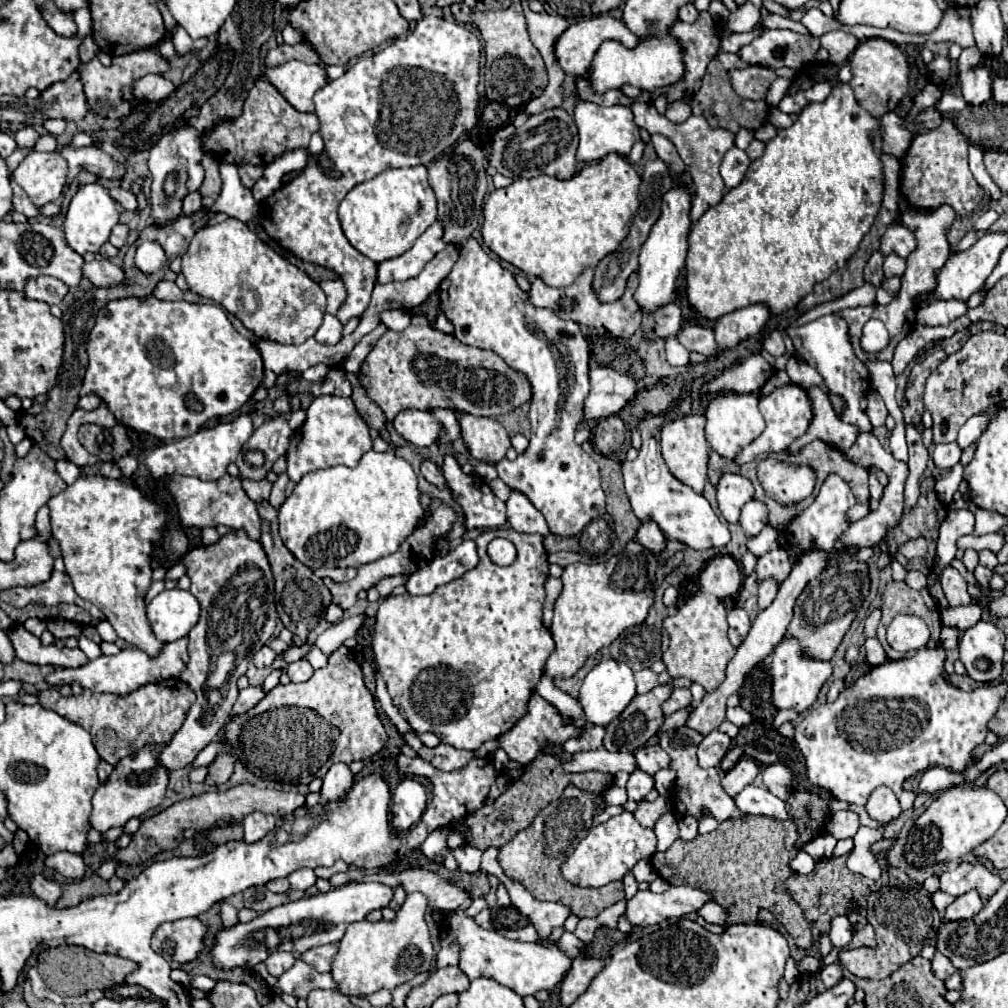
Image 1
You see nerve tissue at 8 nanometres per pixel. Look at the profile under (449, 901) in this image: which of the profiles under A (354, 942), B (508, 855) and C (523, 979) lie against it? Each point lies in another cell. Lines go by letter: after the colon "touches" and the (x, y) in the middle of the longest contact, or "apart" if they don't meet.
A: touches (425, 895)
B: apart
C: touches (455, 910)

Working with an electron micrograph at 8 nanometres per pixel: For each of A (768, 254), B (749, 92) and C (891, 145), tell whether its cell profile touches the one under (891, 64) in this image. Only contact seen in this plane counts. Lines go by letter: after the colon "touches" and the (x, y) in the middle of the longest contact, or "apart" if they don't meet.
A: touches (860, 102)
B: apart
C: touches (886, 112)

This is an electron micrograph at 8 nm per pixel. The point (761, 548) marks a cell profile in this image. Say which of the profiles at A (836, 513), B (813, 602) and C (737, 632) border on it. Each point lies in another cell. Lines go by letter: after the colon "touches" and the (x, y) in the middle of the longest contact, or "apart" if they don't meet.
A: touches (774, 547)
B: apart
C: apart

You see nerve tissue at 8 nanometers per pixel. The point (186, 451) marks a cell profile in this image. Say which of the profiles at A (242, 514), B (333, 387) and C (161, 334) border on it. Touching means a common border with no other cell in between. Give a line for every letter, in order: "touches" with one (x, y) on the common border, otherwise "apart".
A: touches (198, 477)
B: apart
C: touches (185, 436)

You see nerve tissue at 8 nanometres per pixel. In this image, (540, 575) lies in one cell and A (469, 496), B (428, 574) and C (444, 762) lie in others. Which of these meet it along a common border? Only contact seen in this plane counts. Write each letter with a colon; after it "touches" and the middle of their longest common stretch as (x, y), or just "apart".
A: touches (494, 527)
B: touches (451, 580)
C: touches (457, 748)

